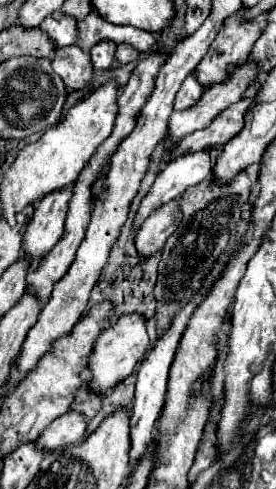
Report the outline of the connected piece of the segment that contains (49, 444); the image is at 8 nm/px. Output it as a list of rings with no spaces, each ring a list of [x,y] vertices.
[[[68,411],[60,415],[60,419],[54,419],[34,441],[36,447],[42,451],[54,451],[56,447],[68,447],[72,443],[82,441],[84,437],[84,417],[76,411]]]

